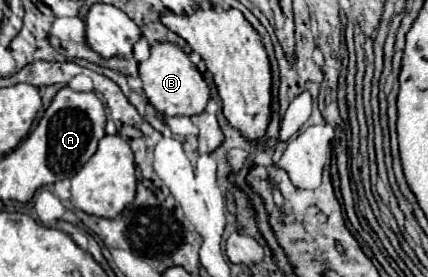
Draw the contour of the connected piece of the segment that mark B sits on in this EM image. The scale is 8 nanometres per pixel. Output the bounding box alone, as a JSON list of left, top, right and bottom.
[139,43,209,115]

